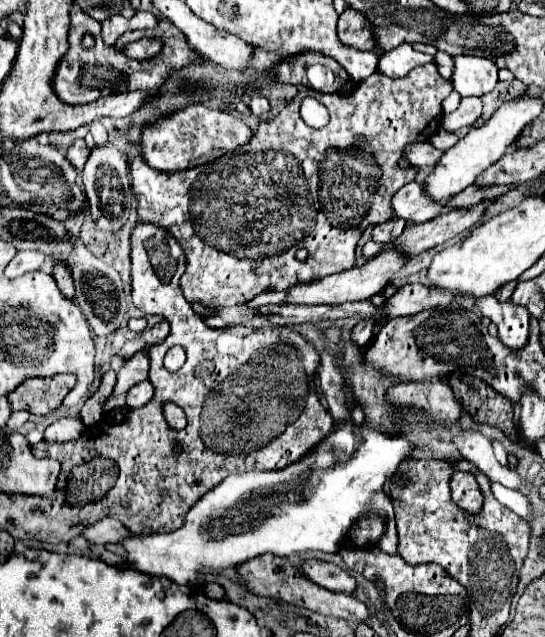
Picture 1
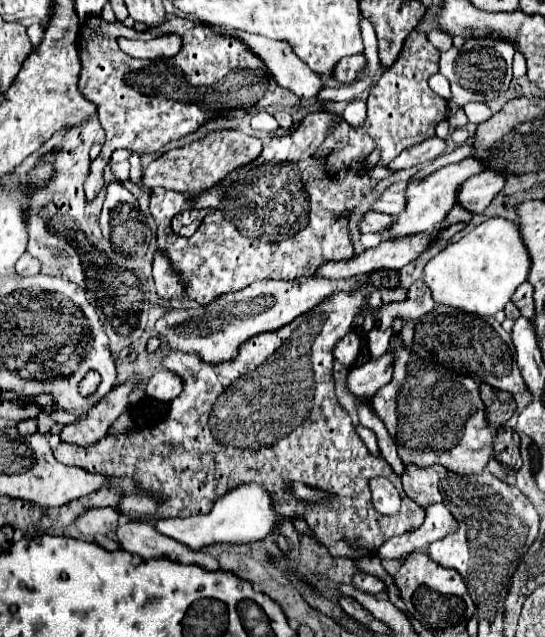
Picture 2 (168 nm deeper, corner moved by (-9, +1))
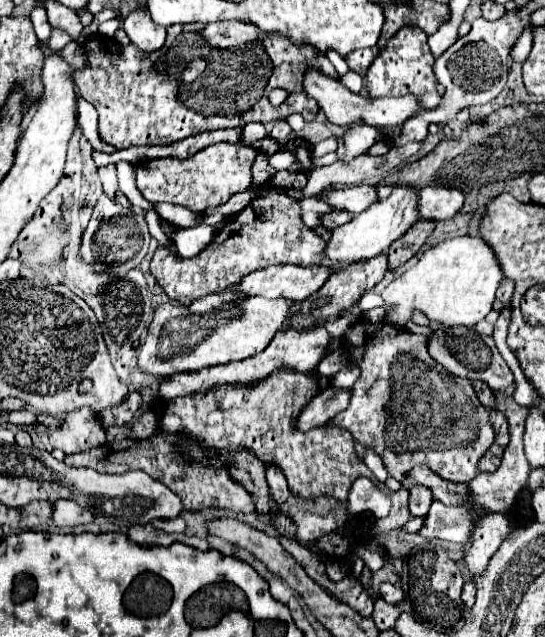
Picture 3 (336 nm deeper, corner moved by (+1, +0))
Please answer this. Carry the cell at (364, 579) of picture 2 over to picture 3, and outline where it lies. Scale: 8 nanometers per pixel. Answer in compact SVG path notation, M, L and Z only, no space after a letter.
M390 582L380 584L378 592L380 592L380 596L382 596L386 602L390 602L390 604L398 604L398 602L402 600L402 588L398 588L398 586L390 584Z

